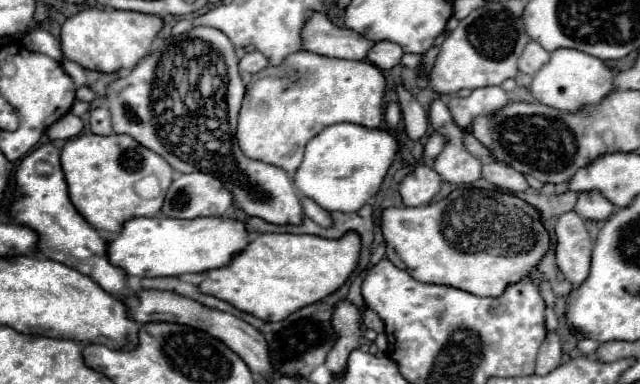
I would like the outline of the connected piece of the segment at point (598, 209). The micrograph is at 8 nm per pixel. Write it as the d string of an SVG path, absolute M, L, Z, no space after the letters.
M579 193L575 213L579 213L585 219L595 221L607 221L613 213L613 203L609 203L601 193Z

